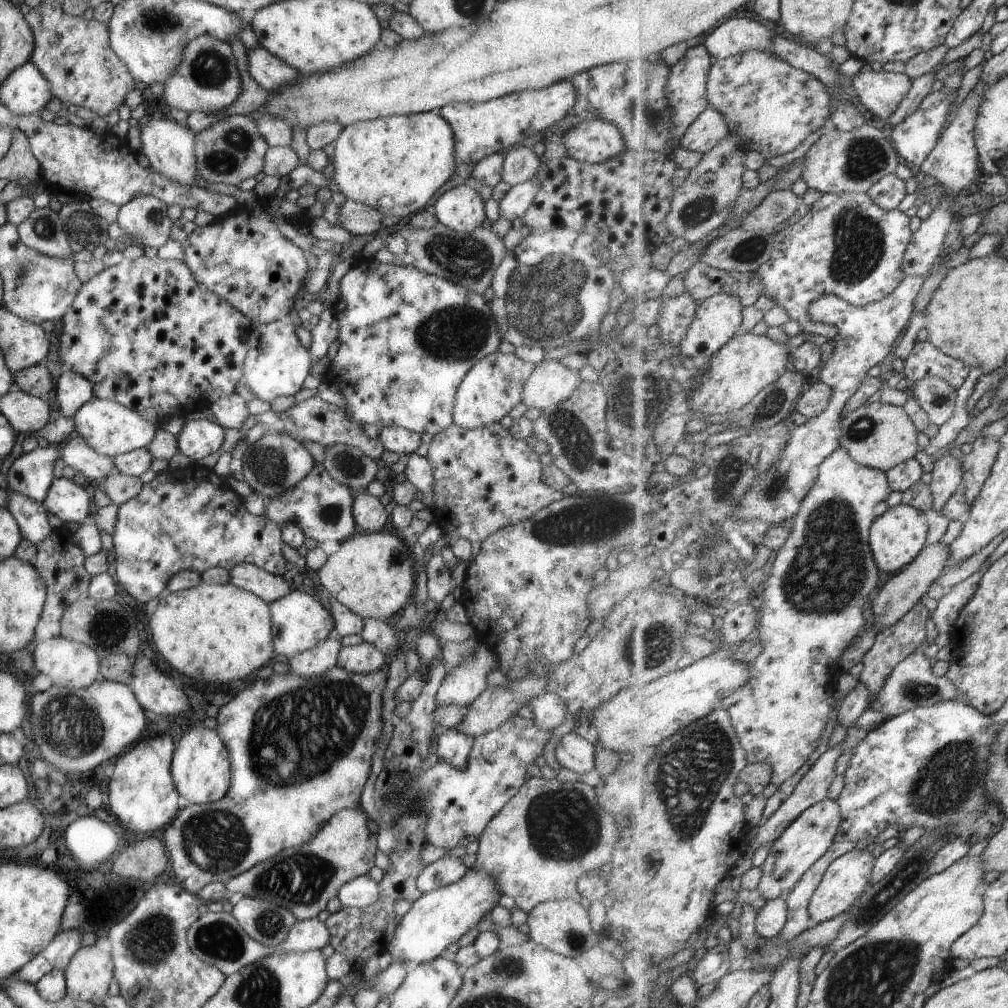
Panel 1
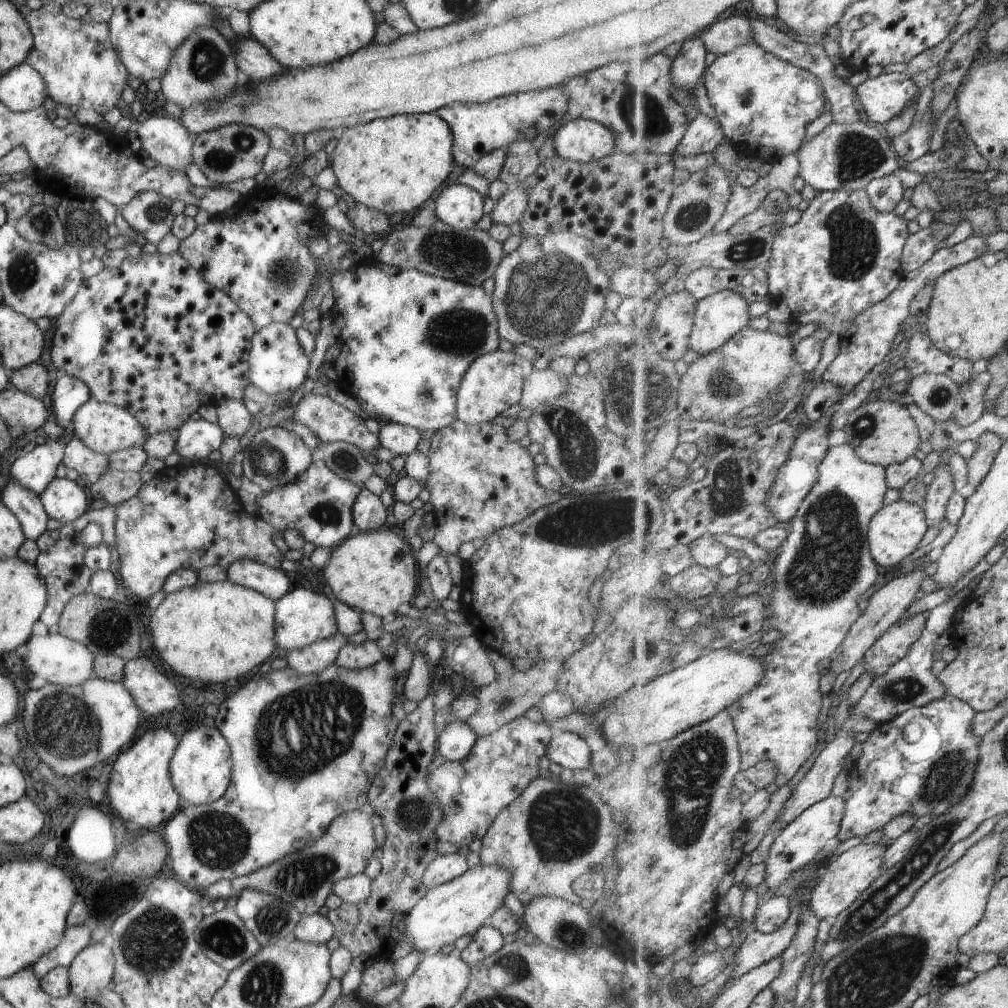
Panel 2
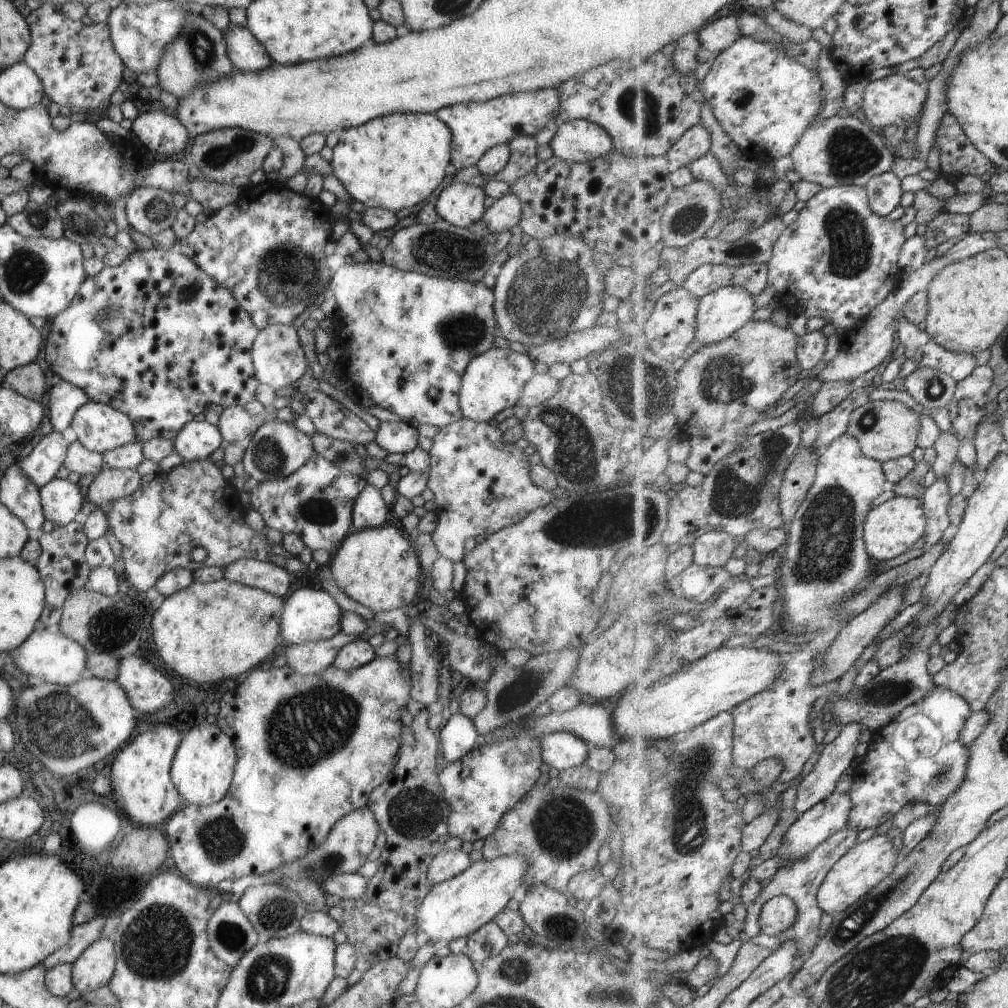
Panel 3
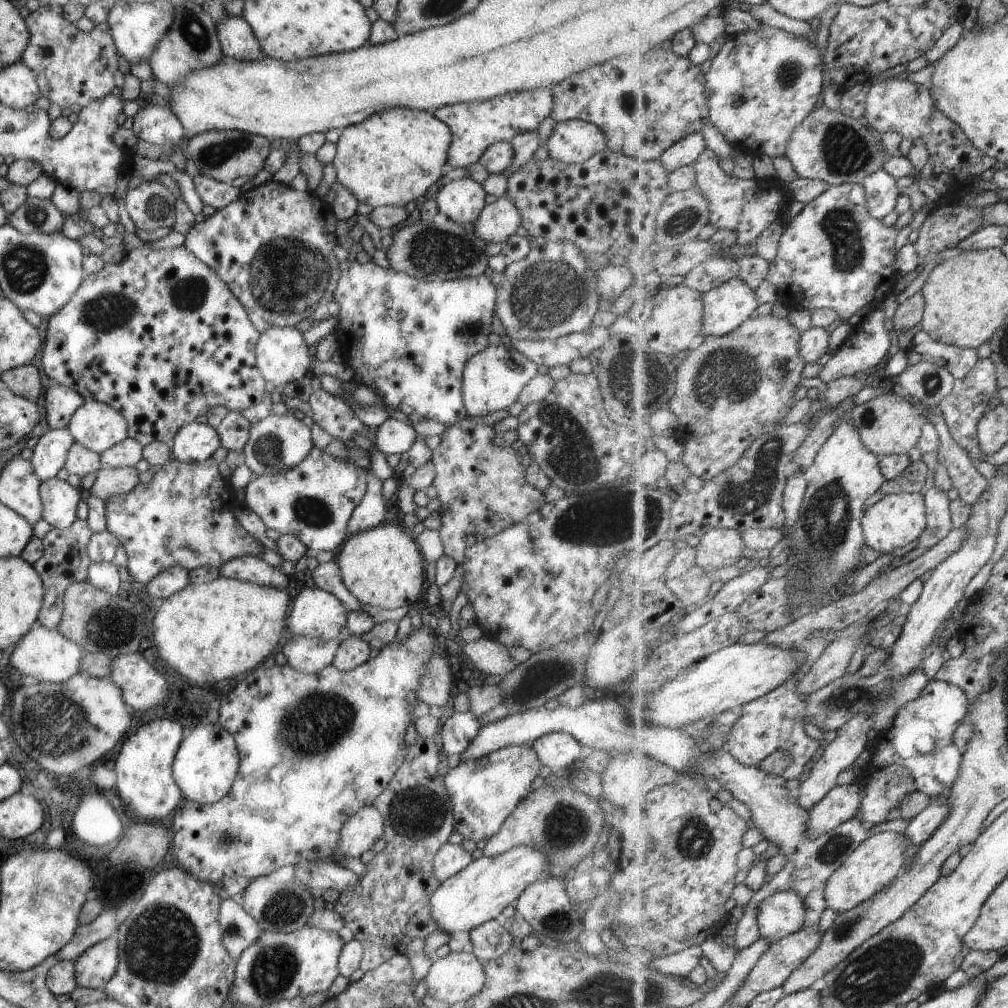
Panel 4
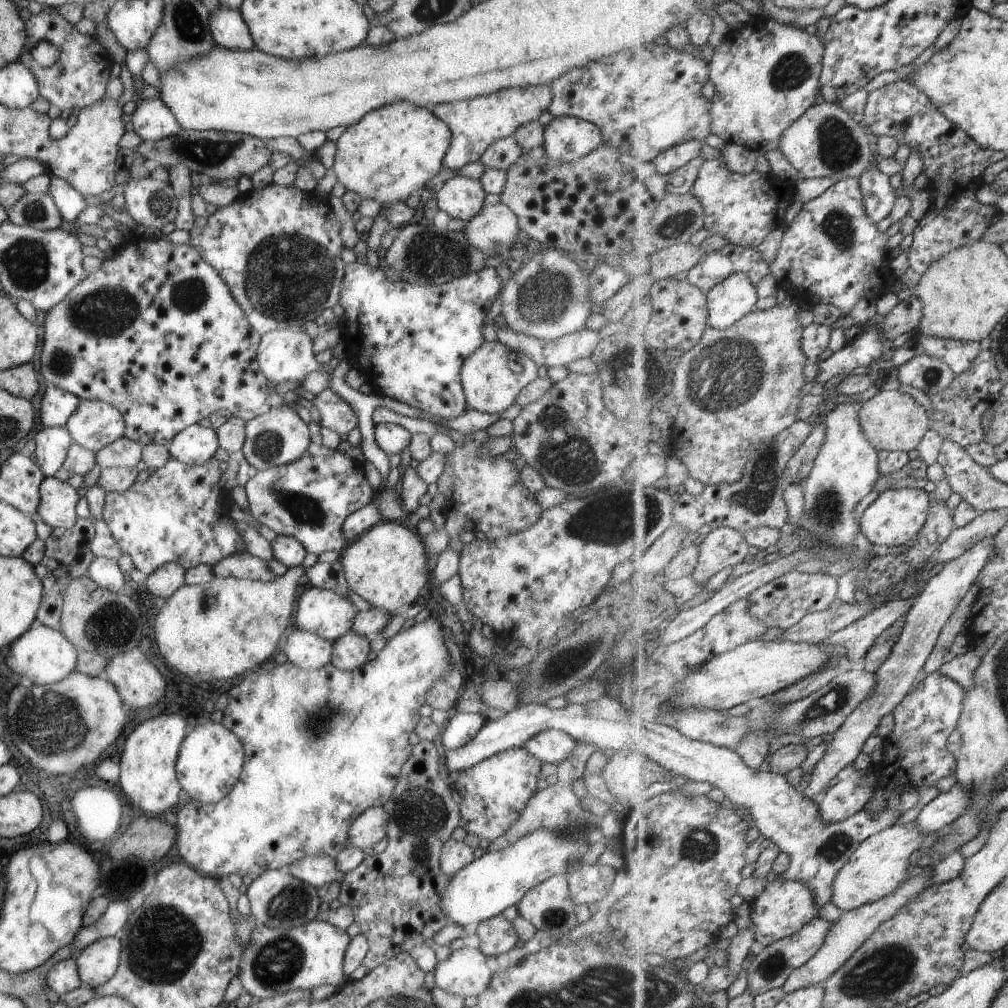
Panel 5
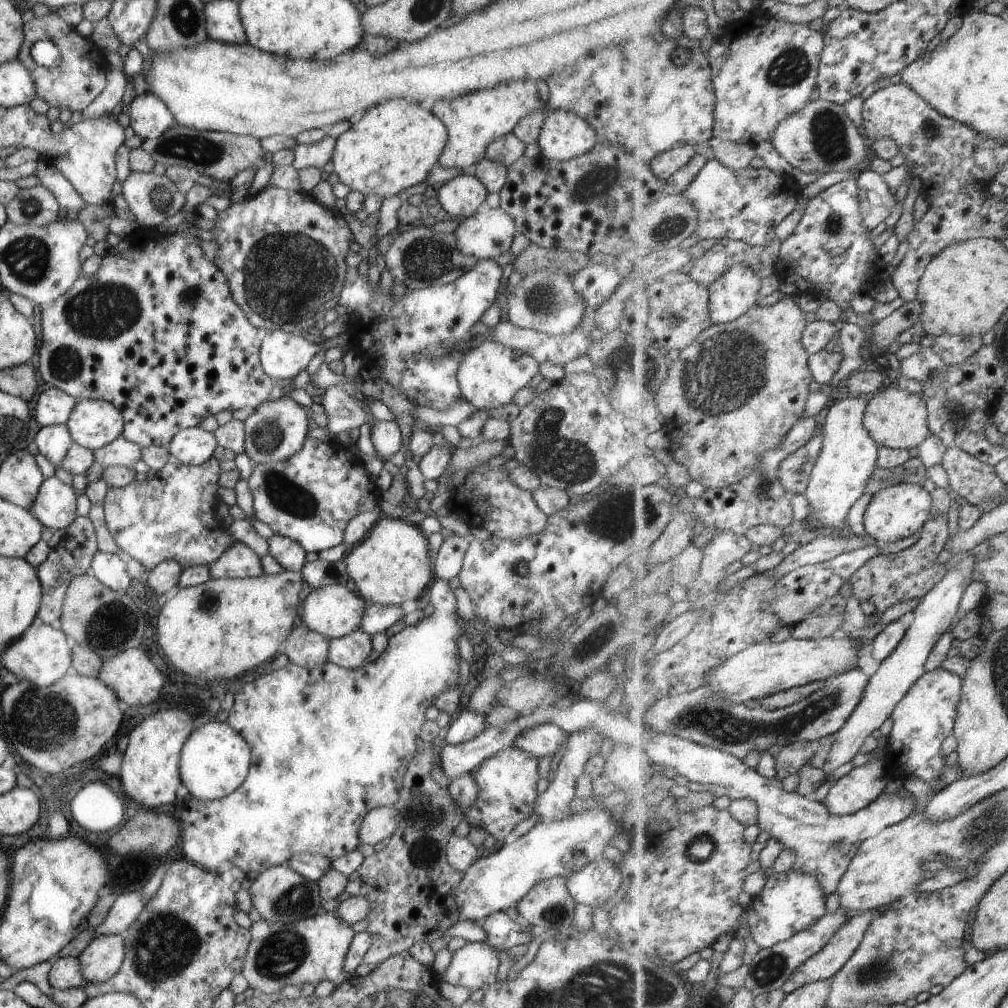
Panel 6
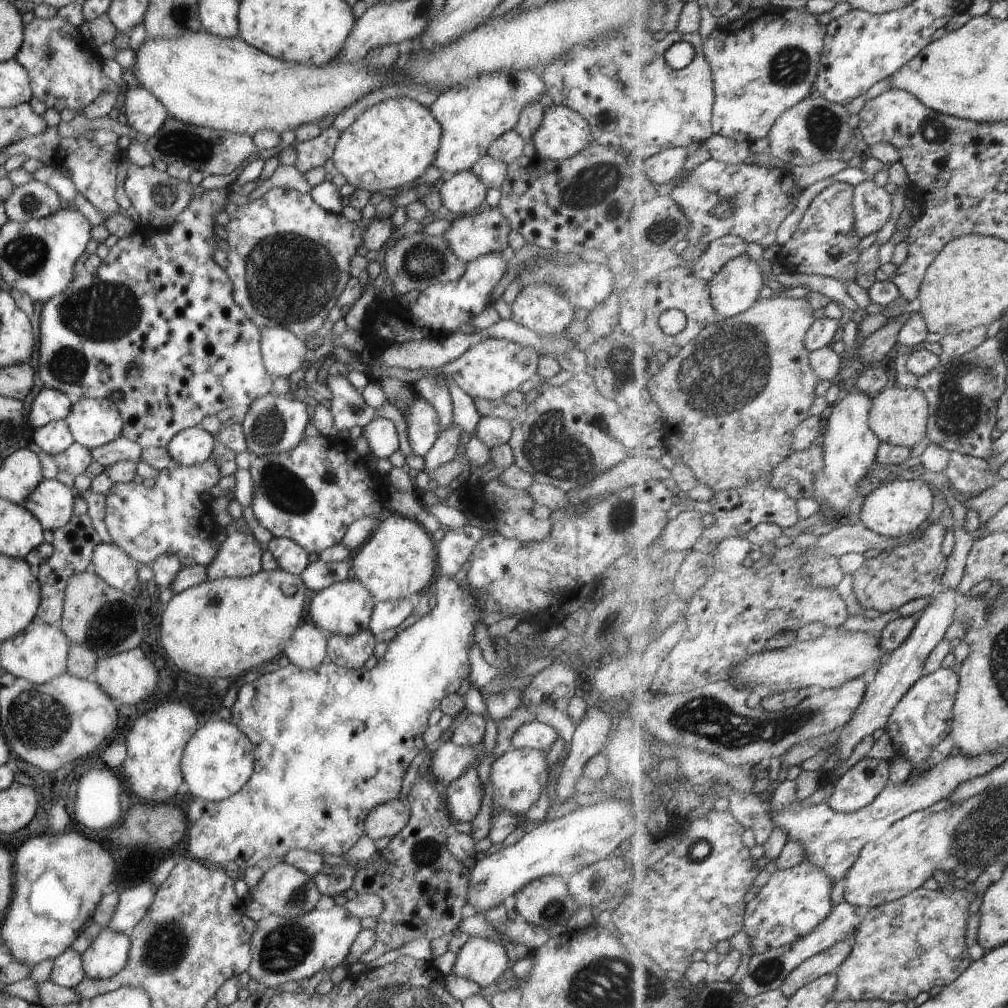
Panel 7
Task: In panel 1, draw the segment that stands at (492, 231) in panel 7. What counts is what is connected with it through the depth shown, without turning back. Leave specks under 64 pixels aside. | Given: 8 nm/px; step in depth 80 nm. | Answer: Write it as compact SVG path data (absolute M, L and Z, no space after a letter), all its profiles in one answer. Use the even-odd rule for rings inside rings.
M536 174L528 181L514 184L498 202L498 217L510 222L519 218L527 210L534 192L538 189Z

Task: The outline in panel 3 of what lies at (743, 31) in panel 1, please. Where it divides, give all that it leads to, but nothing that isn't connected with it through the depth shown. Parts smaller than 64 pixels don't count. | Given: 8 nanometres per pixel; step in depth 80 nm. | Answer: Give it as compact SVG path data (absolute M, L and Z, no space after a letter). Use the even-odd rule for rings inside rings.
M730 15L712 20L704 28L701 28L698 36L705 49L717 54L725 52L739 38L743 38L743 34L739 30L738 18Z

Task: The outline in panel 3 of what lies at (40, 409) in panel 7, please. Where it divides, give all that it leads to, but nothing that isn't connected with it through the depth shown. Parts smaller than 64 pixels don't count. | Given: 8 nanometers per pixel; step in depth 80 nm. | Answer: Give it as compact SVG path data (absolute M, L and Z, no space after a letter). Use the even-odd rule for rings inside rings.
M60 378L56 384L49 390L49 421L53 431L63 431L70 426L71 418L75 410L89 401L85 390L79 386L73 386L71 382L66 382Z

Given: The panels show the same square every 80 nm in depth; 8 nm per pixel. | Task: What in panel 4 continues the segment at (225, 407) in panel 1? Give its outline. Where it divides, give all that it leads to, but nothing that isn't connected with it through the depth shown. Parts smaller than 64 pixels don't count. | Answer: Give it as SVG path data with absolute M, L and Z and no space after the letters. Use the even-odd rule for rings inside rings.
M228 411L217 424L217 435L222 448L228 452L242 451L248 440L250 422L241 416L241 411Z

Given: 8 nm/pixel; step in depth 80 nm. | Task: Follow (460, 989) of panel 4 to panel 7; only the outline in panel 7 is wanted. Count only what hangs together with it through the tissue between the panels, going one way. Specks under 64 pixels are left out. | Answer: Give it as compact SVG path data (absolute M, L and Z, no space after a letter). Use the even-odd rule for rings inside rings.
M469 938L457 951L450 973L476 983L479 988L494 985L501 974L508 974L504 944Z

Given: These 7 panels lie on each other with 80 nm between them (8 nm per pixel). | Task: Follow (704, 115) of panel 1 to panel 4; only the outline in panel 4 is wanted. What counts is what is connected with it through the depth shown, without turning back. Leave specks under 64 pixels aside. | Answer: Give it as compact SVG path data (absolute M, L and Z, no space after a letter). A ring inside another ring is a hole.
M700 133L691 134L688 138L683 138L677 145L667 150L663 154L661 164L667 168L669 173L682 167L696 164L705 158L705 149L707 149L705 136Z

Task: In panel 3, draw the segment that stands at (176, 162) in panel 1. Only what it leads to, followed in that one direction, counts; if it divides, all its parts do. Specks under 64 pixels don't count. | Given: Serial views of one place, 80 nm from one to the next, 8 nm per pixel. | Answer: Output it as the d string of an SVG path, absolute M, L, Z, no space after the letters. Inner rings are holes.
M161 110L139 114L132 121L130 131L154 156L172 158L180 152L185 154L191 142L182 123L174 115L169 116Z

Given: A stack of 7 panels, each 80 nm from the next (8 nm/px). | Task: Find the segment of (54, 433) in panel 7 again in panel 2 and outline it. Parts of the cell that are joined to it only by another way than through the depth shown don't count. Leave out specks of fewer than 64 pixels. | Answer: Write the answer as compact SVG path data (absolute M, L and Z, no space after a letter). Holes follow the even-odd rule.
M49 439L21 455L11 464L9 478L23 488L39 494L55 478L55 468L62 462L64 444Z

